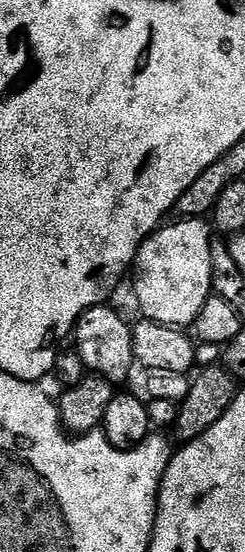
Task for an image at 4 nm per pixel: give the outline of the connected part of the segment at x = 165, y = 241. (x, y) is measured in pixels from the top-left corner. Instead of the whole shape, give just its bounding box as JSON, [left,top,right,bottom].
[133,218,213,328]

